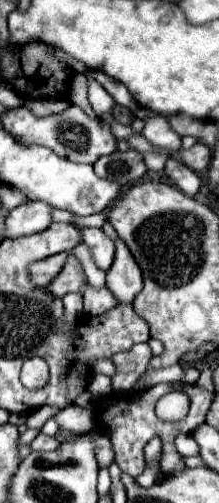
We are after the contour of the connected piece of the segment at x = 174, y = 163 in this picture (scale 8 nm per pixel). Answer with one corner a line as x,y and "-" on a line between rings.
167,159
165,163
165,171
167,171
167,177
173,181
173,183
185,183
185,185
177,185
185,195
189,197
195,197
199,193
199,177
193,169
189,169
187,165
183,165
181,161
177,159

